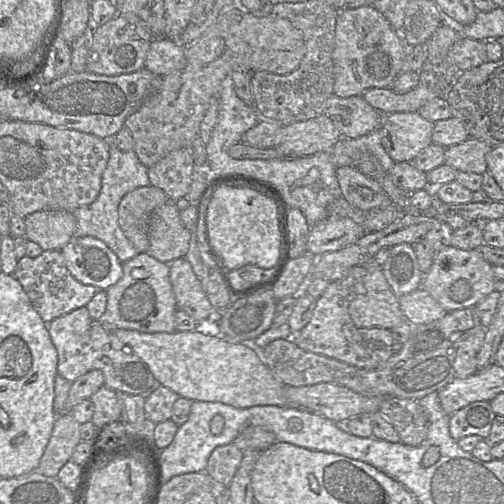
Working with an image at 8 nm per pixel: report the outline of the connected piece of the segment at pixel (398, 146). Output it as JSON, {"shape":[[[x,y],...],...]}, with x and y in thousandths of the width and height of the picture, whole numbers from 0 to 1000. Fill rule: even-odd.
{"shape":[[[784,222],[762,230],[758,288],[784,321],[815,321],[857,284],[863,242],[825,222]]]}

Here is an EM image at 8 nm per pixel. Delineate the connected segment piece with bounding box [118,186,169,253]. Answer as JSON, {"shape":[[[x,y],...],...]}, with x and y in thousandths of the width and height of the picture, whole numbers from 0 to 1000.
{"shape":[[[276,371],[244,389],[234,409],[234,442],[276,502],[296,490],[294,440],[300,423],[335,397],[327,381],[312,371]]]}

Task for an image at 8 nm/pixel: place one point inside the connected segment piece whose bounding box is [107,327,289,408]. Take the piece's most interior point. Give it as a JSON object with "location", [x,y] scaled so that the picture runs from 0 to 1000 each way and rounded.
{"location":[393,726]}

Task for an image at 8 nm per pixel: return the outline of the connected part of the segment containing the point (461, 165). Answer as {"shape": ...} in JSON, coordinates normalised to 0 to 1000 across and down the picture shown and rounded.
{"shape":[[[931,272],[885,294],[881,323],[907,339],[958,345],[966,337],[962,312],[974,296],[960,280]]]}

